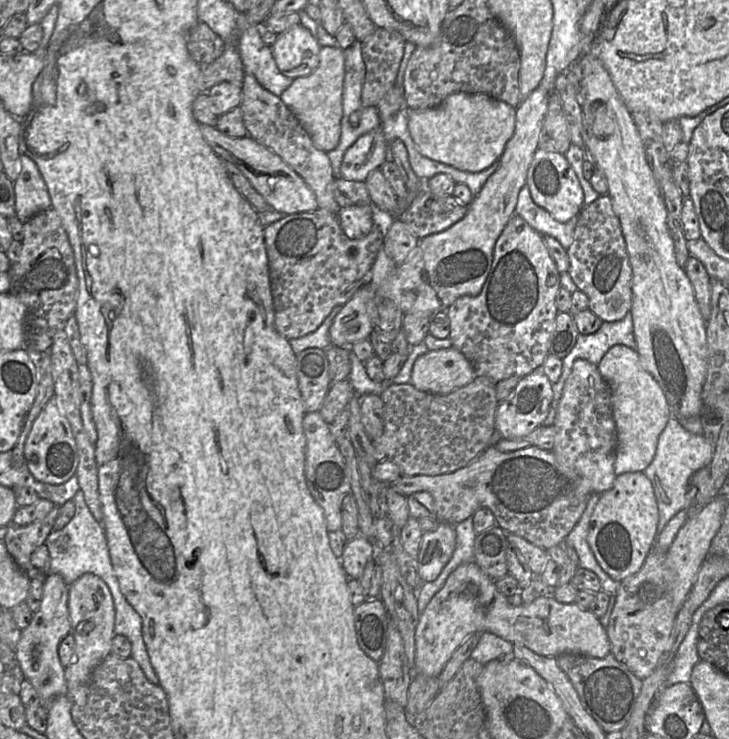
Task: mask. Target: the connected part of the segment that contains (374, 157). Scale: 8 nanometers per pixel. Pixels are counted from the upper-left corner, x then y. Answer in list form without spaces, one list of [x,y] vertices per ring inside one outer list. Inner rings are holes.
[[[379,127],[362,136],[345,152],[340,166],[341,178],[365,182],[386,161],[386,139]]]

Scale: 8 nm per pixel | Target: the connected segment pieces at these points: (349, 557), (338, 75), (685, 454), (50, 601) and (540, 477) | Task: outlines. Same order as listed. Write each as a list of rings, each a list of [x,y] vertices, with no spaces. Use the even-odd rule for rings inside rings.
[[[362,535],[347,540],[341,557],[341,564],[349,579],[361,577],[366,564],[375,556],[376,547],[376,543]]]
[[[323,46],[320,49],[317,68],[307,76],[294,79],[280,96],[281,100],[308,132],[314,145],[326,153],[335,149],[340,141],[344,78],[344,50],[339,46]]]
[[[671,416],[657,442],[655,456],[643,471],[652,483],[656,496],[659,521],[656,536],[659,537],[667,522],[687,505],[687,491],[691,477],[705,467],[712,458],[712,448],[704,435],[686,430],[678,420]]]
[[[49,574],[44,580],[42,600],[27,628],[21,631],[15,647],[18,665],[41,698],[41,705],[48,708],[50,702],[66,695],[65,667],[60,662],[58,648],[62,639],[70,633],[71,622],[68,610],[69,585],[59,574]]]
[[[536,445],[511,452],[502,452],[495,446],[490,446],[467,466],[454,472],[440,475],[402,475],[390,487],[404,496],[419,491],[429,492],[434,499],[436,519],[451,525],[471,518],[479,508],[488,508],[495,516],[496,525],[504,531],[512,532],[545,550],[563,542],[580,520],[591,496],[590,483],[586,479],[574,469],[561,465],[553,451]]]

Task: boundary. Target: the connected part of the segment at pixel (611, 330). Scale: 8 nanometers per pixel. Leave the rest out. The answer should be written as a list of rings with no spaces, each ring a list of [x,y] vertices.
[[[631,311],[620,321],[603,322],[593,334],[579,333],[575,346],[563,359],[563,372],[560,379],[552,385],[553,401],[542,425],[550,427],[555,423],[564,385],[572,372],[574,362],[577,359],[584,359],[598,365],[609,349],[615,345],[625,345],[637,351]]]

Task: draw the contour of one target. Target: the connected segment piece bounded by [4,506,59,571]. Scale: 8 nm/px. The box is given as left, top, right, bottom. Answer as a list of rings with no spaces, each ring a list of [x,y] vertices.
[[[54,507],[45,518],[26,526],[9,525],[4,542],[17,565],[26,571],[32,553],[45,543],[53,531],[59,507]]]

